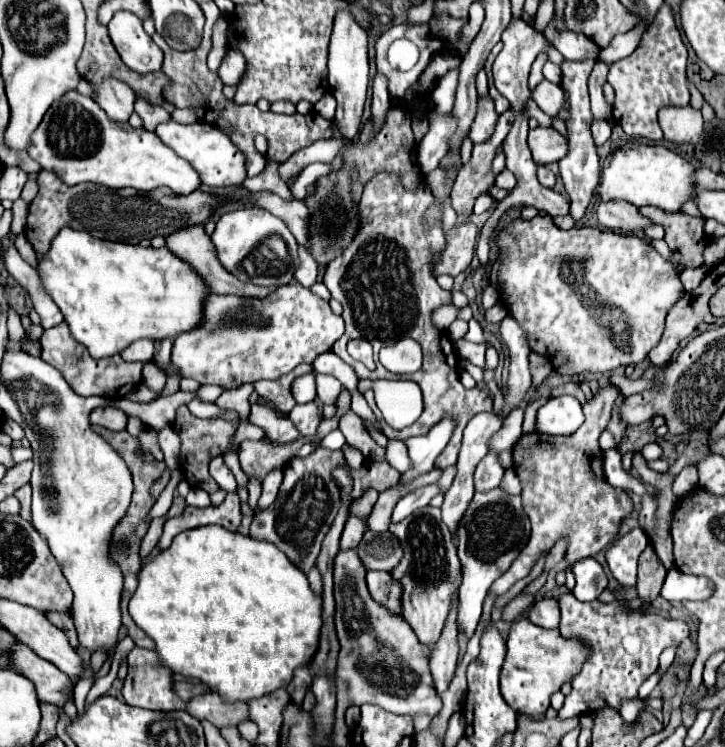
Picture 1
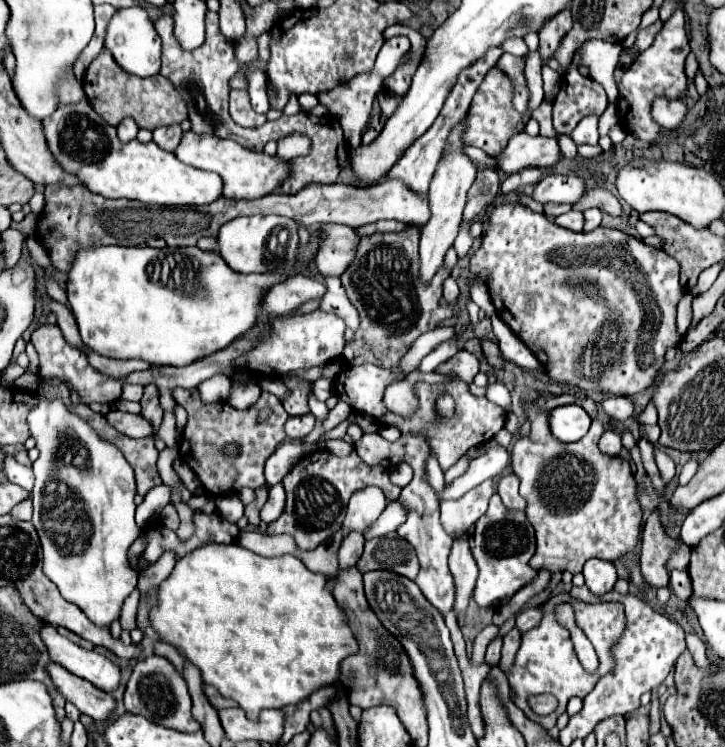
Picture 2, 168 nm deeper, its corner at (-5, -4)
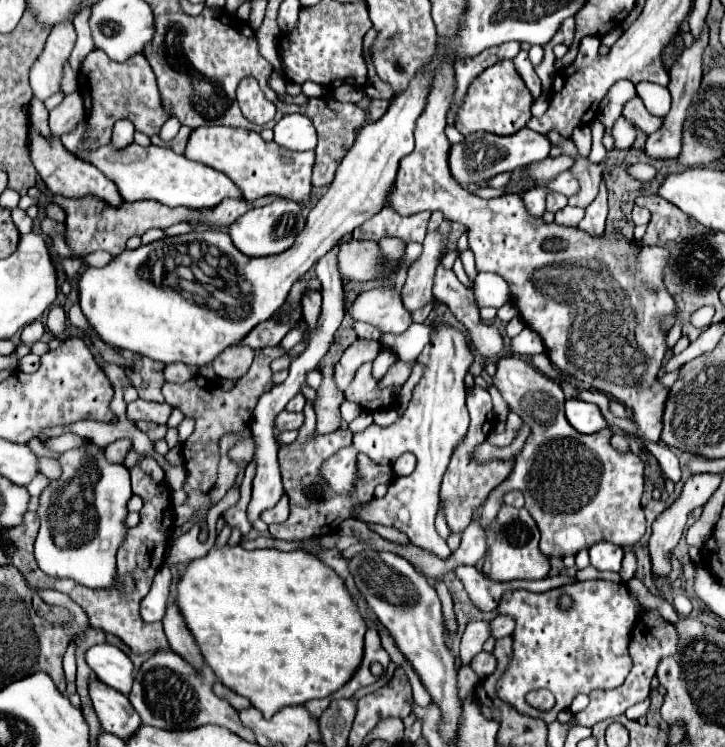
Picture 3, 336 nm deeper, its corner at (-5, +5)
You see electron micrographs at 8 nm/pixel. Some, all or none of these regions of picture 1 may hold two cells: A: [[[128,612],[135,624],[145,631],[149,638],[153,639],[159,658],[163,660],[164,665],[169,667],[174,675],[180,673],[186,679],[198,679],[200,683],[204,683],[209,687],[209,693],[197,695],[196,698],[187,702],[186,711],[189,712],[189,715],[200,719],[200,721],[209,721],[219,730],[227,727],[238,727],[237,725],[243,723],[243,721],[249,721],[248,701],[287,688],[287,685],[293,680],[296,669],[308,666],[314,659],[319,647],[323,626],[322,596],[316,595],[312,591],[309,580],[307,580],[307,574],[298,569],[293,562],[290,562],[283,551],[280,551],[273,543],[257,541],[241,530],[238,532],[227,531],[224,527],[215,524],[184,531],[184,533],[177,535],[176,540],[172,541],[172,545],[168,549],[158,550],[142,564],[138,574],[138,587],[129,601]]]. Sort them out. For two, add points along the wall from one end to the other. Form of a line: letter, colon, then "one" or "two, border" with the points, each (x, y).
A: two, border (210, 692), (215, 691), (226, 702), (246, 702)

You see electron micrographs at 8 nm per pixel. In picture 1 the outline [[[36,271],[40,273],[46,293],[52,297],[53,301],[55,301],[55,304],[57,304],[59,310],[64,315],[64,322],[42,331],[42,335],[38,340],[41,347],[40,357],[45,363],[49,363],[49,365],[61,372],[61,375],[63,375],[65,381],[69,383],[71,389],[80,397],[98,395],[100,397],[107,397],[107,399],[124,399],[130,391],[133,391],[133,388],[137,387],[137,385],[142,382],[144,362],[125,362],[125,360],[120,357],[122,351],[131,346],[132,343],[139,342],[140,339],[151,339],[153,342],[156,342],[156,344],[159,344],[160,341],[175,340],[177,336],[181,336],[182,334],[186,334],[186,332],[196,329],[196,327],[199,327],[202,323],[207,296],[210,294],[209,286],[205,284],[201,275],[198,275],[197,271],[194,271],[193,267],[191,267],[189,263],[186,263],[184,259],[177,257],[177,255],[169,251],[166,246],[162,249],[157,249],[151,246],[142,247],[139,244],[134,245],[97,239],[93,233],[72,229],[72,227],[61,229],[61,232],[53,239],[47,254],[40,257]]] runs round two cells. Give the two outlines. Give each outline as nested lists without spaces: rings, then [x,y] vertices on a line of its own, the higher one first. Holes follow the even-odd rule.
[[[65,227],[53,239],[47,254],[40,257],[37,273],[68,323],[71,336],[87,347],[93,359],[121,354],[140,339],[151,339],[156,344],[175,340],[199,327],[204,318],[209,286],[189,263],[177,257],[167,247],[142,247],[123,242],[97,239],[93,233]]]
[[[66,322],[42,331],[38,341],[41,347],[41,359],[61,372],[71,389],[80,397],[98,395],[107,399],[121,400],[142,382],[144,362],[125,362],[120,354],[93,359],[87,347],[71,336]]]

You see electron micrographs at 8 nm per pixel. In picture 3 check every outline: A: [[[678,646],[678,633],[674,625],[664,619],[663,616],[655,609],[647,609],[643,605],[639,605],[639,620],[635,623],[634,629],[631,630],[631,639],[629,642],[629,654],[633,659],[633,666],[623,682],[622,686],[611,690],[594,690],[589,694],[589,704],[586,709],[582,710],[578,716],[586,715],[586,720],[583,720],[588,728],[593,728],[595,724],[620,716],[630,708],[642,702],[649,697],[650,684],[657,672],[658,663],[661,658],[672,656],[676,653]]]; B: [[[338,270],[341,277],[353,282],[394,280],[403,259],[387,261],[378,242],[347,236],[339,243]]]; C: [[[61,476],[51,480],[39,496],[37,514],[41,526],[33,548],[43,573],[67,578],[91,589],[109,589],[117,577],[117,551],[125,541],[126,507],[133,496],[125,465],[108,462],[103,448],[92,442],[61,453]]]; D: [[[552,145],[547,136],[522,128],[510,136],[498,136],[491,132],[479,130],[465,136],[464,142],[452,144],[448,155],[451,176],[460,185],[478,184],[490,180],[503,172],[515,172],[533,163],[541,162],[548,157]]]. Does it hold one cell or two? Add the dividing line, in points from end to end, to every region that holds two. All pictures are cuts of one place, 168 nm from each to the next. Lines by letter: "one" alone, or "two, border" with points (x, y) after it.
A: one
B: one
C: one
D: one

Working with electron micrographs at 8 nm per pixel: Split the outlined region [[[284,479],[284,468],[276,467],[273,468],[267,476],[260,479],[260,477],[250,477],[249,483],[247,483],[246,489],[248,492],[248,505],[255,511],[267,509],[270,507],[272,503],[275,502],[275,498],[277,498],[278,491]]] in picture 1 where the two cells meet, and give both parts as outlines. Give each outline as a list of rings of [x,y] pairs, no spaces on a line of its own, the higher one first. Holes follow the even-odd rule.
[[[273,468],[267,476],[262,478],[262,492],[257,500],[258,510],[267,509],[277,498],[278,491],[284,479],[284,468]]]
[[[250,477],[246,489],[248,492],[248,505],[250,505],[255,512],[258,512],[257,500],[262,492],[262,480],[260,477]]]

